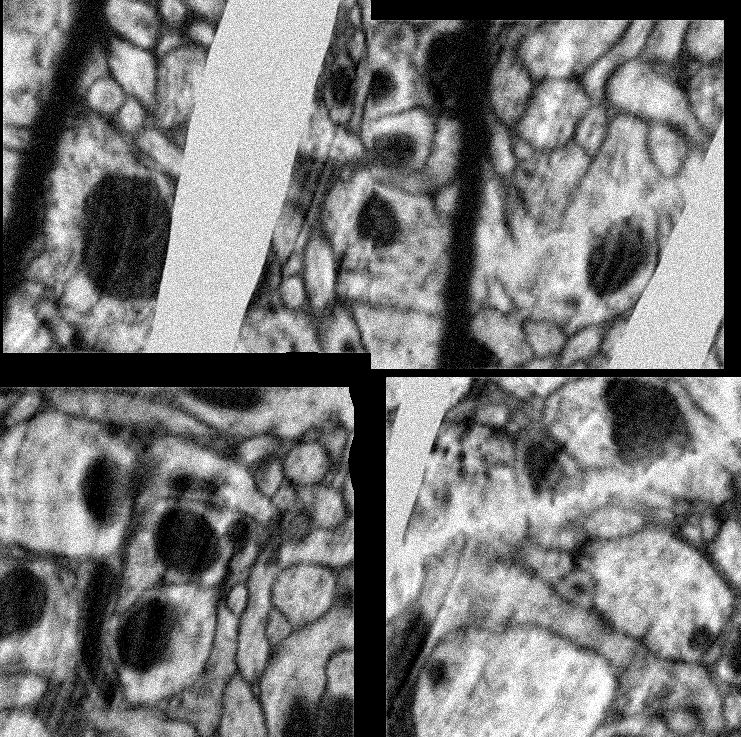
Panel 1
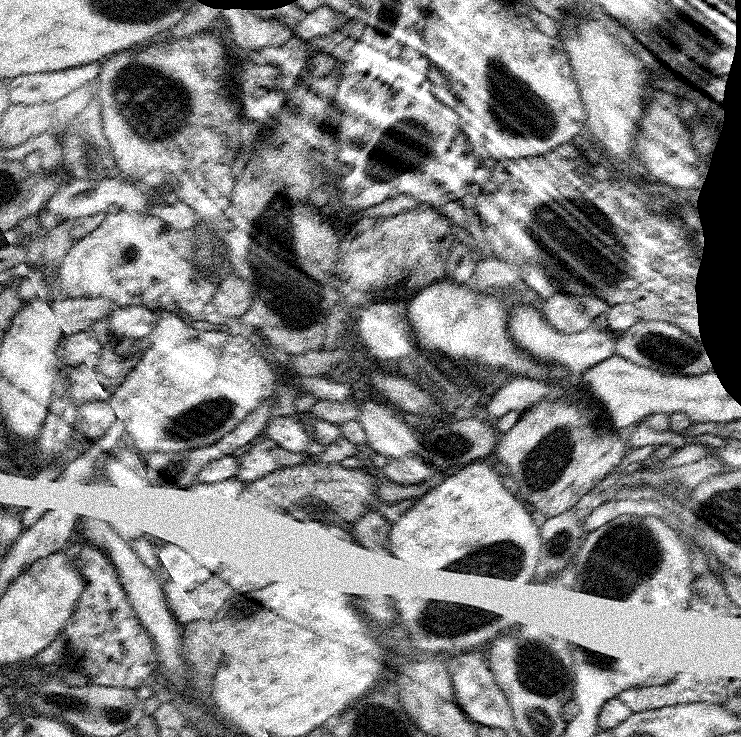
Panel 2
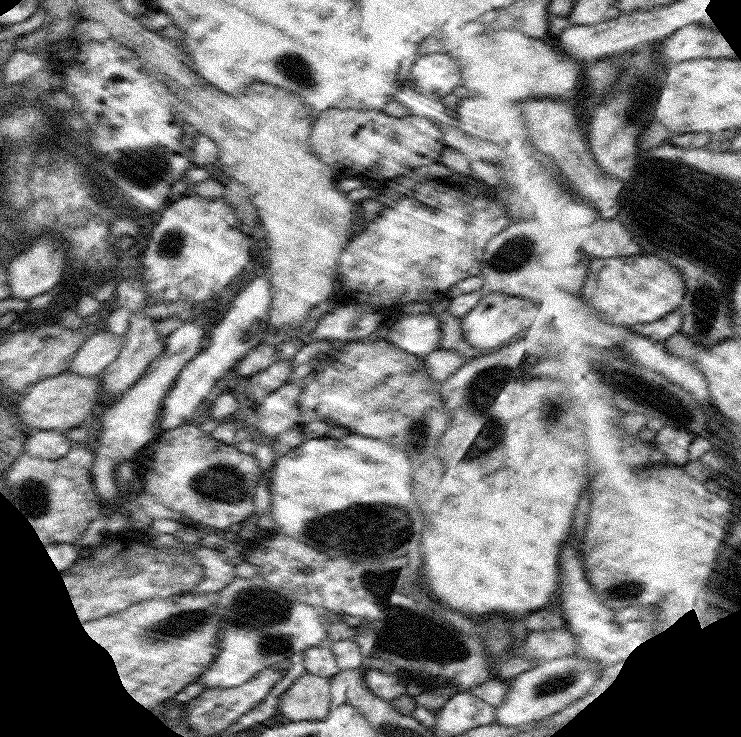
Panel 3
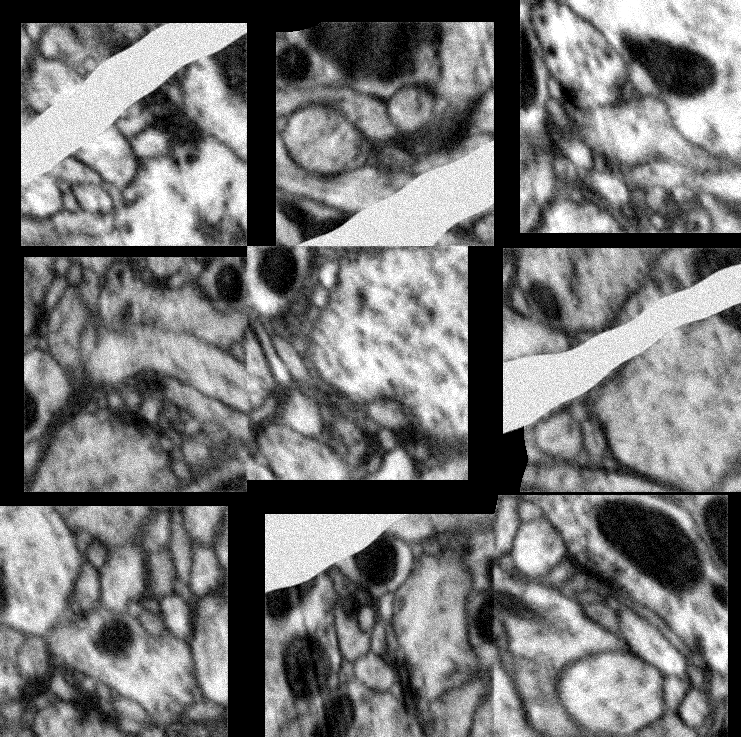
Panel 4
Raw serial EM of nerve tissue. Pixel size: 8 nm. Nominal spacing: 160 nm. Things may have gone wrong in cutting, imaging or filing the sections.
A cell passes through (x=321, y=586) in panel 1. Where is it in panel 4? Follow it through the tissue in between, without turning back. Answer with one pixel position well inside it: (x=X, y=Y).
(x=618, y=693)

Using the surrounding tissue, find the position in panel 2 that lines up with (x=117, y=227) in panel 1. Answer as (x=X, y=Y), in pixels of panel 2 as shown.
(x=561, y=228)

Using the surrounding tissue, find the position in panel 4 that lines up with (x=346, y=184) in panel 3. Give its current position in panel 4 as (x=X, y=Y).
(x=562, y=87)

